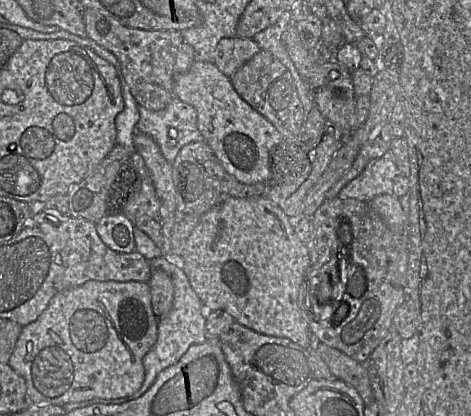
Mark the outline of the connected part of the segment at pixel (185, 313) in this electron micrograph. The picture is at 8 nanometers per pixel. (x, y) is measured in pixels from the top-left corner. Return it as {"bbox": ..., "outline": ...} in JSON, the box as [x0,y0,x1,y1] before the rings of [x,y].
{"bbox":[132,255,207,400],"outline":[[[164,255],[150,260],[152,269],[160,269],[166,272],[172,279],[174,285],[174,300],[171,311],[164,317],[158,318],[158,336],[154,346],[143,357],[145,379],[142,387],[132,395],[132,400],[142,396],[153,384],[157,375],[166,368],[176,364],[187,350],[196,344],[207,341],[206,333],[206,310],[201,300],[195,293],[189,279],[178,261],[168,261]]]}

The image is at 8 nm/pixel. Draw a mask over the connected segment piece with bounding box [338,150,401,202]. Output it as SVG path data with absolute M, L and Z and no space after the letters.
M389 150L382 157L371 160L358 177L340 190L338 197L370 202L381 194L394 195L394 180L399 175L401 171Z

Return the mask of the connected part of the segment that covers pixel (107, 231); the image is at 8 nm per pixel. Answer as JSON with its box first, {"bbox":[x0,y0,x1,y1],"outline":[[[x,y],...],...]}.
{"bbox":[96,214,135,253],"outline":[[[106,214],[96,223],[101,240],[111,250],[119,253],[135,251],[134,225],[123,214]]]}

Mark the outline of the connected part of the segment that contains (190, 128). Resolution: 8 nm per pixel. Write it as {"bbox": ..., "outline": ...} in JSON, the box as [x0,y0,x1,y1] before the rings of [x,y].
{"bbox":[136,97,204,164],"outline":[[[173,97],[167,106],[159,111],[151,111],[138,105],[139,121],[136,132],[150,135],[159,145],[162,154],[171,164],[176,159],[183,146],[192,142],[204,141],[198,129],[197,112],[190,104]]]}

